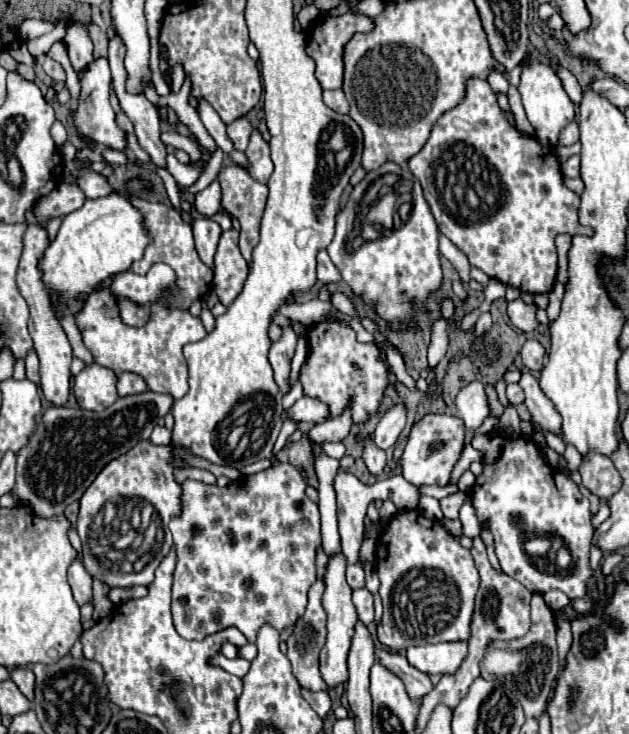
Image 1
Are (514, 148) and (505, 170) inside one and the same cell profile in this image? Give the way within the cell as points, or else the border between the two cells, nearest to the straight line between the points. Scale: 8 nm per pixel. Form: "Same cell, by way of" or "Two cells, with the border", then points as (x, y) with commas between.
Same cell, by way of (512, 161)

